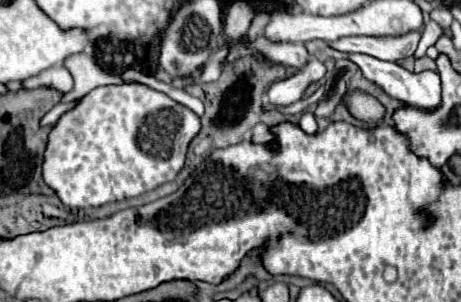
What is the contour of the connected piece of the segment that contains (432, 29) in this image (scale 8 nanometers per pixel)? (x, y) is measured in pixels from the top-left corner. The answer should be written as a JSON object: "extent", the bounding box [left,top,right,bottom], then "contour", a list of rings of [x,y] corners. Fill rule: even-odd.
{"extent":[415,21,445,57],"contour":[[[429,21],[429,23],[423,27],[423,31],[421,31],[421,41],[419,41],[419,47],[417,47],[417,51],[415,51],[415,57],[423,57],[425,51],[427,51],[427,47],[433,45],[443,31],[445,31],[445,29],[441,29],[437,23]]]}

